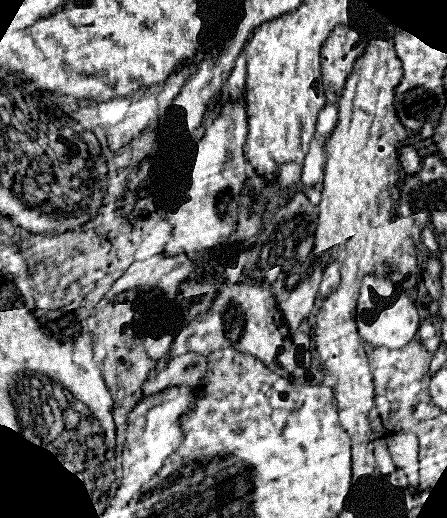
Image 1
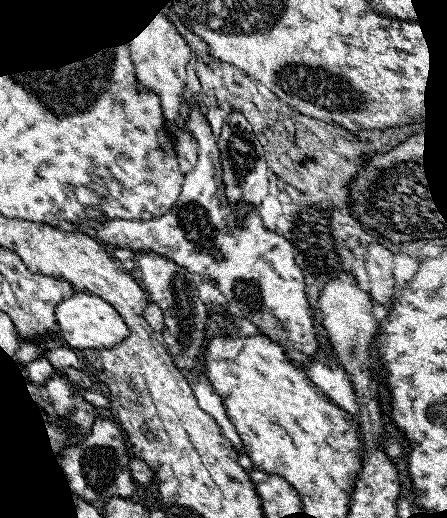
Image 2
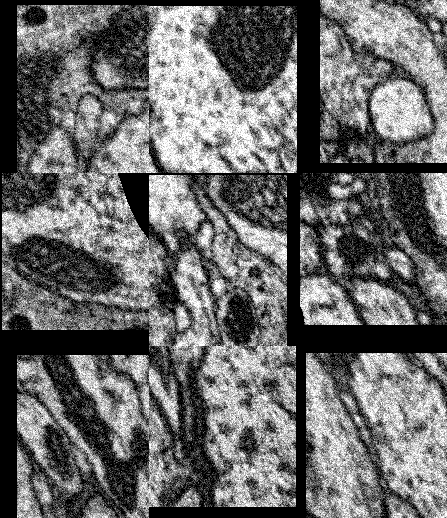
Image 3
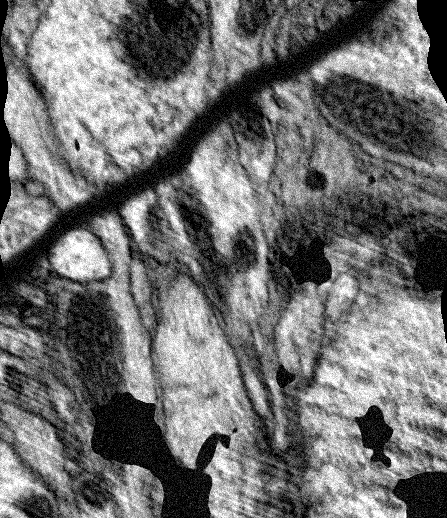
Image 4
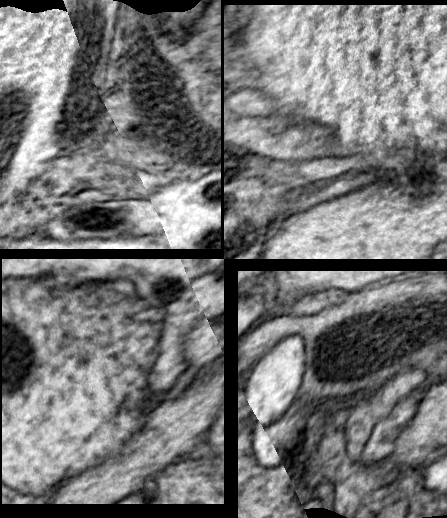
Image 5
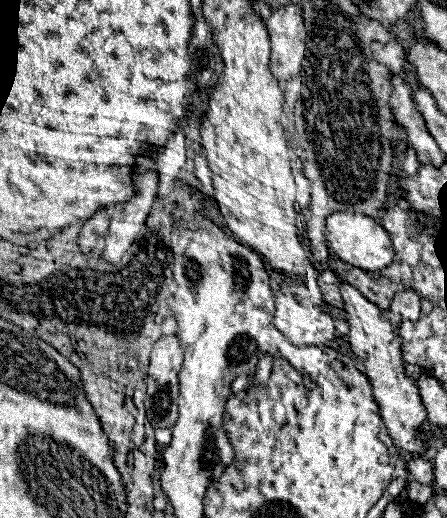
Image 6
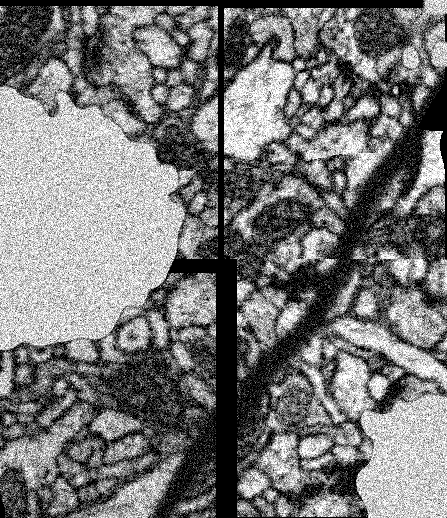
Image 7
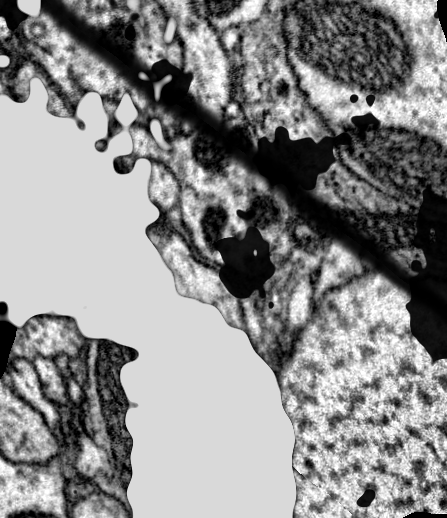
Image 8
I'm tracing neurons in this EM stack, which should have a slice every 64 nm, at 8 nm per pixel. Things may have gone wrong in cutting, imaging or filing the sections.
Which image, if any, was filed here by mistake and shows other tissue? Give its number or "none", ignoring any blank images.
7

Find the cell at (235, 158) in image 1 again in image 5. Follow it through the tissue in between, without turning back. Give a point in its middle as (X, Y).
(194, 227)

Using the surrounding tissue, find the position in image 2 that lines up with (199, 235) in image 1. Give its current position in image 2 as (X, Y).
(246, 261)

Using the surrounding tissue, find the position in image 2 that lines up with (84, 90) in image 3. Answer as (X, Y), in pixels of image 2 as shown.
(369, 232)

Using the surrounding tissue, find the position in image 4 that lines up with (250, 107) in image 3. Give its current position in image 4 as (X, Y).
(140, 103)

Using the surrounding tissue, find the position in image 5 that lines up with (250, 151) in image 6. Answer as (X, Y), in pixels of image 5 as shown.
(360, 241)

